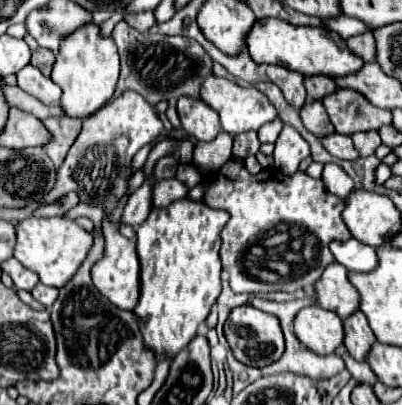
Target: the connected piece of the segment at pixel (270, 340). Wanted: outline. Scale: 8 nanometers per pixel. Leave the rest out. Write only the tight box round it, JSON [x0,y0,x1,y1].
[225,305,285,367]

